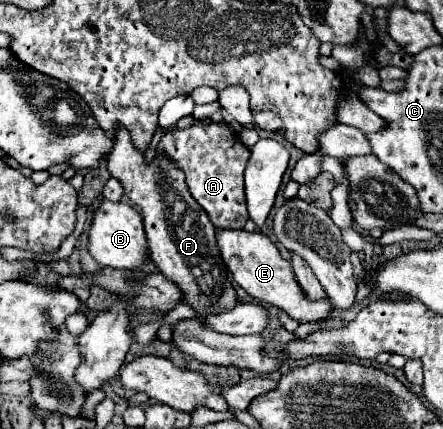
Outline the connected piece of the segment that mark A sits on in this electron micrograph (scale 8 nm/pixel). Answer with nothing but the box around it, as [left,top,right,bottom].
[157,119,249,228]

